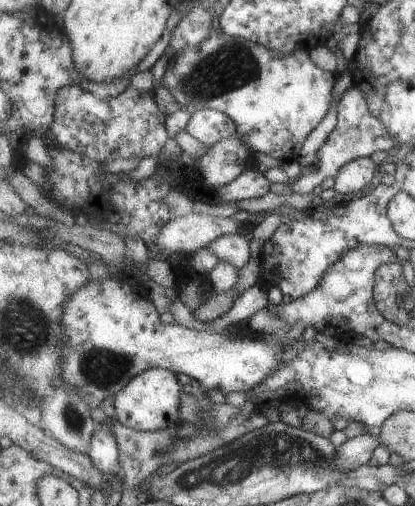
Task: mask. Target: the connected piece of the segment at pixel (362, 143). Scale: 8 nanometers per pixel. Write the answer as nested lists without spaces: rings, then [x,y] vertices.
[[[353,85],[346,90],[340,100],[339,110],[336,128],[330,133],[318,152],[319,171],[304,170],[301,176],[291,184],[291,188],[295,193],[309,195],[325,179],[329,177],[338,178],[342,169],[352,161],[373,155],[377,151],[393,153],[398,147],[398,140],[391,135],[389,127],[379,117],[373,115],[373,111],[369,107],[367,95],[363,93],[363,89]]]

